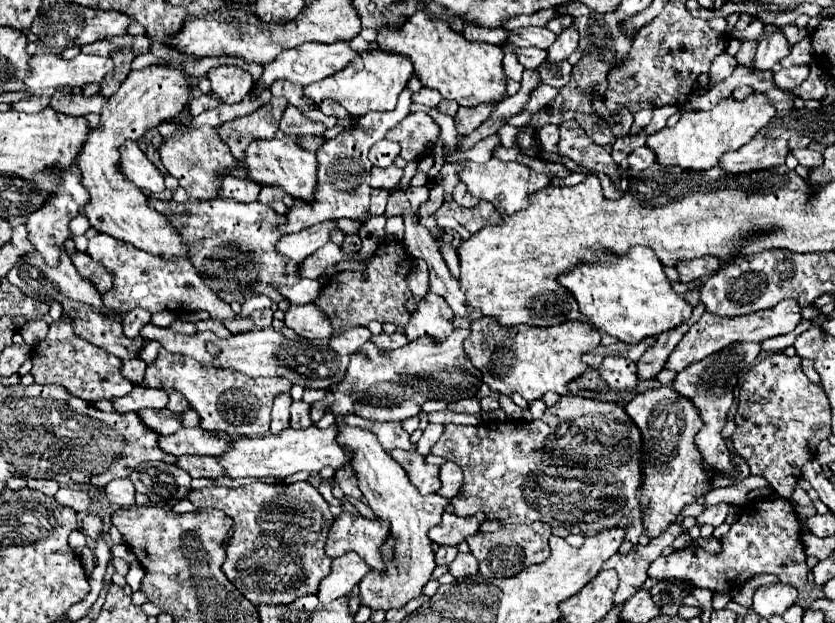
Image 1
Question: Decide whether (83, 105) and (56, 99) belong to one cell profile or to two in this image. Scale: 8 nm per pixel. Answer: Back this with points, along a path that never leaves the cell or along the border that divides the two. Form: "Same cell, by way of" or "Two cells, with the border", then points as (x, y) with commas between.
Same cell, by way of (67, 109)

